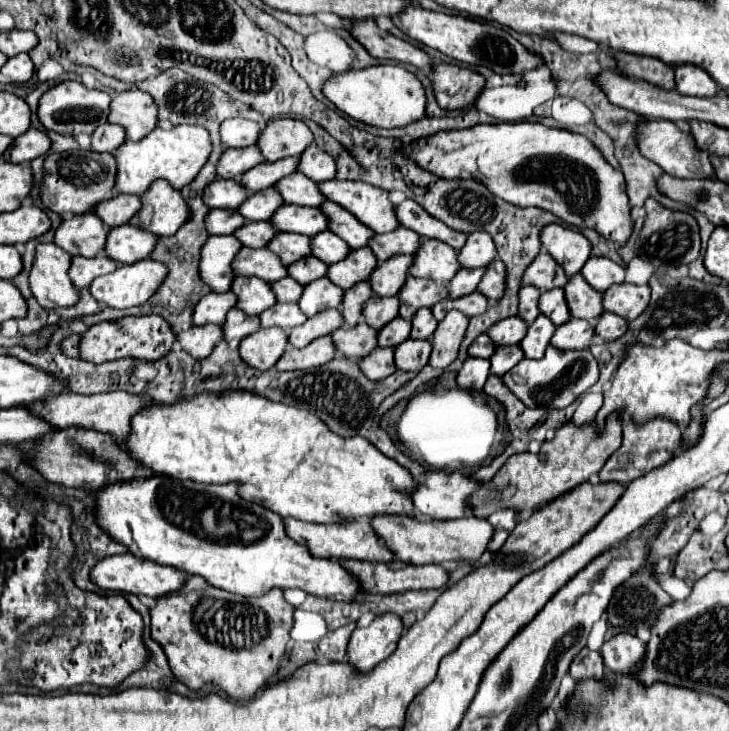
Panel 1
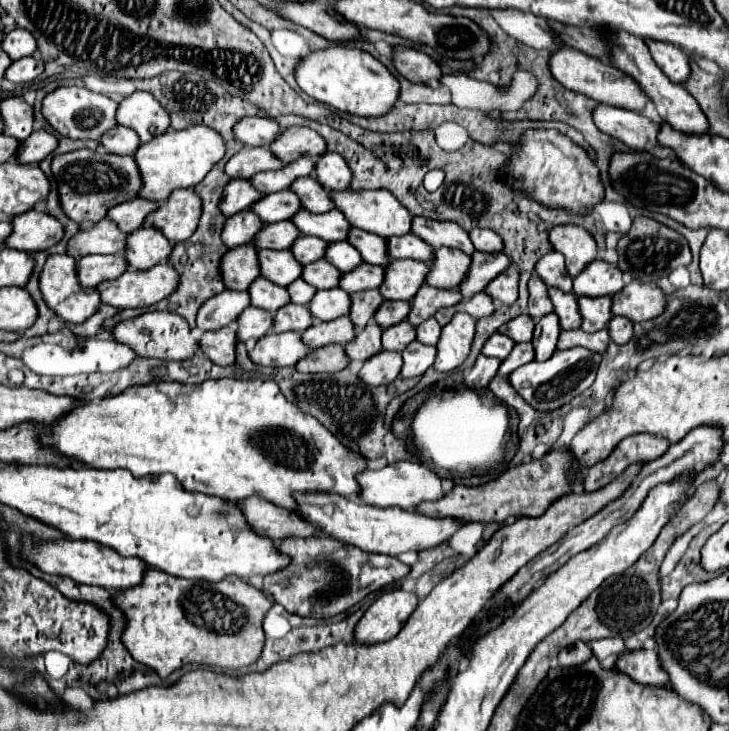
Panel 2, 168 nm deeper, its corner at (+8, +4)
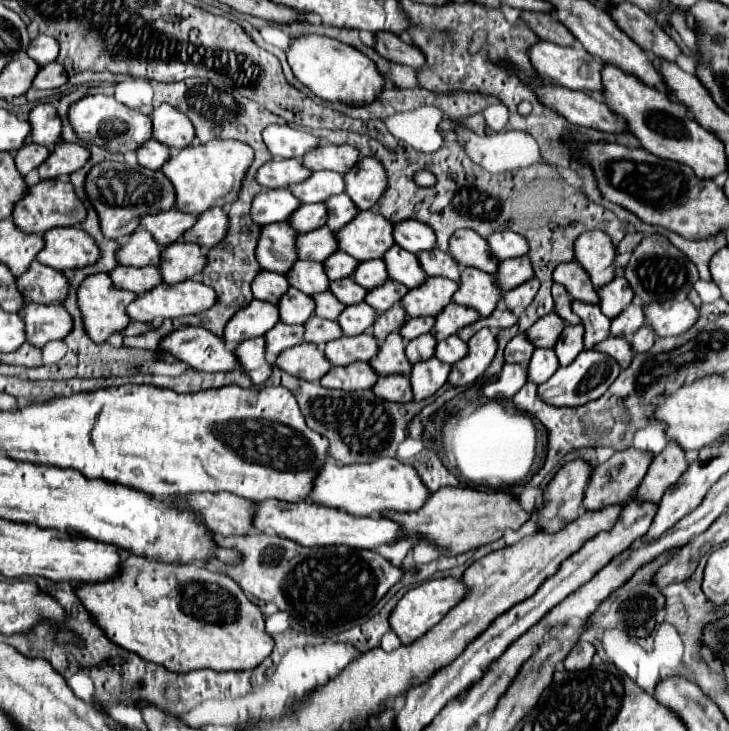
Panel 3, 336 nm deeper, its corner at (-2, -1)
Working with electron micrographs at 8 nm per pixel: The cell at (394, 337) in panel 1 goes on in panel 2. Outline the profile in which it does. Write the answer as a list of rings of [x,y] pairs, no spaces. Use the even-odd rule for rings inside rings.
[[[408,320],[386,328],[382,334],[384,350],[392,350],[392,352],[402,352],[412,340],[416,340],[416,328]]]

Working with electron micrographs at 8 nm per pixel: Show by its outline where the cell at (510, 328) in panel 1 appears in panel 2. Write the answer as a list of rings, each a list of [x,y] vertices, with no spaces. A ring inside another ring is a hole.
[[[520,314],[512,322],[504,324],[498,332],[510,336],[514,342],[530,342],[532,334],[534,334],[534,326],[536,326],[536,322],[528,314]]]

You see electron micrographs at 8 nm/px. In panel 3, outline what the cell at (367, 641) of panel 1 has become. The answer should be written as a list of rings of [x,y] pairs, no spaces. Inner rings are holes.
[[[430,579],[414,589],[410,589],[408,593],[404,593],[404,597],[398,601],[398,605],[394,607],[394,611],[390,613],[390,629],[400,637],[402,645],[410,645],[412,641],[416,641],[418,637],[422,637],[428,629],[432,629],[466,593],[466,587],[460,581],[454,579]]]

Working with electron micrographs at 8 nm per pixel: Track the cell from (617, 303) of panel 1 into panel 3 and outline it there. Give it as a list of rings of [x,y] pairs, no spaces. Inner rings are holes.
[[[670,299],[670,303],[648,303],[644,305],[644,311],[646,325],[650,325],[658,337],[680,335],[698,319],[698,309],[688,299]]]

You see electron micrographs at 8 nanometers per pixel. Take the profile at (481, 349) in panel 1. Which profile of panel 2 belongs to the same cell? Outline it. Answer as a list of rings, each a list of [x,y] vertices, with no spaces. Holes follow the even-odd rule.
[[[492,334],[490,338],[488,338],[488,342],[484,344],[484,354],[486,356],[494,356],[494,358],[508,358],[508,354],[512,352],[512,348],[514,348],[514,340],[512,338],[508,338],[508,336],[504,336],[504,334]]]

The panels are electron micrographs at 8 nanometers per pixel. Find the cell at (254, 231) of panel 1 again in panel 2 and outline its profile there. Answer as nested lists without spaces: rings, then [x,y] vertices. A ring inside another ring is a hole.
[[[278,222],[278,224],[264,224],[260,238],[256,238],[256,242],[260,242],[258,248],[272,248],[272,250],[288,250],[292,248],[292,244],[300,238],[300,230],[294,226],[294,222]]]

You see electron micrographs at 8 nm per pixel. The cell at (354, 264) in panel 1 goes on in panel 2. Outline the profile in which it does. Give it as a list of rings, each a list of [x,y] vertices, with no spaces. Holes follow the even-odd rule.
[[[360,266],[360,270],[352,270],[352,274],[342,274],[340,288],[348,294],[364,292],[364,290],[376,290],[384,282],[384,270],[380,266]]]

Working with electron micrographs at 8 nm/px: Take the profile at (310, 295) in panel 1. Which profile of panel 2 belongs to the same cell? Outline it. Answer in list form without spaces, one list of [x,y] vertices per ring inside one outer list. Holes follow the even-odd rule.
[[[342,288],[320,290],[320,292],[316,292],[316,298],[312,298],[312,302],[310,302],[312,316],[320,322],[330,322],[340,316],[348,316],[350,306],[352,306],[352,300],[348,294],[344,294]]]

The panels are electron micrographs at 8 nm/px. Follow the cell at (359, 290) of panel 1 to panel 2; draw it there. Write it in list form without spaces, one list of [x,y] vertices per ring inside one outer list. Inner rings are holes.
[[[366,290],[364,294],[352,294],[352,314],[350,320],[356,326],[356,332],[362,332],[368,320],[376,314],[384,298],[380,296],[378,290]]]

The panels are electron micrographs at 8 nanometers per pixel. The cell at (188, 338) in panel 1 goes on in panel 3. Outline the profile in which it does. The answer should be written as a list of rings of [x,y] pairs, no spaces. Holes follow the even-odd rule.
[[[264,337],[238,343],[234,353],[238,355],[238,363],[242,363],[244,373],[252,379],[254,385],[262,385],[270,377],[270,363],[264,357]]]

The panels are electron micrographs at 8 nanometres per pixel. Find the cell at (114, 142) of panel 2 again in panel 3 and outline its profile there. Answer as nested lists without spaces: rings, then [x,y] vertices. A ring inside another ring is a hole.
[[[152,139],[150,143],[144,143],[142,147],[138,147],[136,157],[142,167],[160,169],[162,163],[168,159],[168,149],[162,143],[158,143],[156,139]]]

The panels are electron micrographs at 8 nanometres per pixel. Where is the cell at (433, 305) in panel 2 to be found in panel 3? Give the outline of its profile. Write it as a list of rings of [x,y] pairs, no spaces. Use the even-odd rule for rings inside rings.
[[[448,303],[448,307],[444,307],[444,311],[436,315],[434,331],[430,331],[430,333],[436,337],[436,341],[442,341],[442,339],[454,335],[460,327],[470,325],[478,319],[480,319],[478,311],[470,311],[470,307]]]

